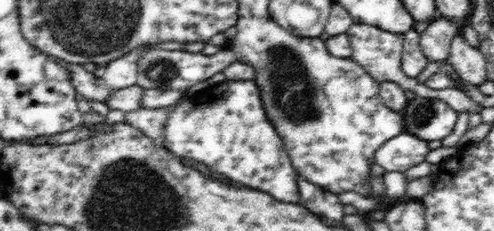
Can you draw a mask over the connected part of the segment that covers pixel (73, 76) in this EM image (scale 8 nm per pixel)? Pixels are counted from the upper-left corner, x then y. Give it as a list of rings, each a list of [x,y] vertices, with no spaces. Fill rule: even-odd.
[[[63,62],[68,70],[71,84],[83,98],[92,101],[106,102],[107,97],[113,92],[102,78],[95,77],[87,72],[83,65]]]

